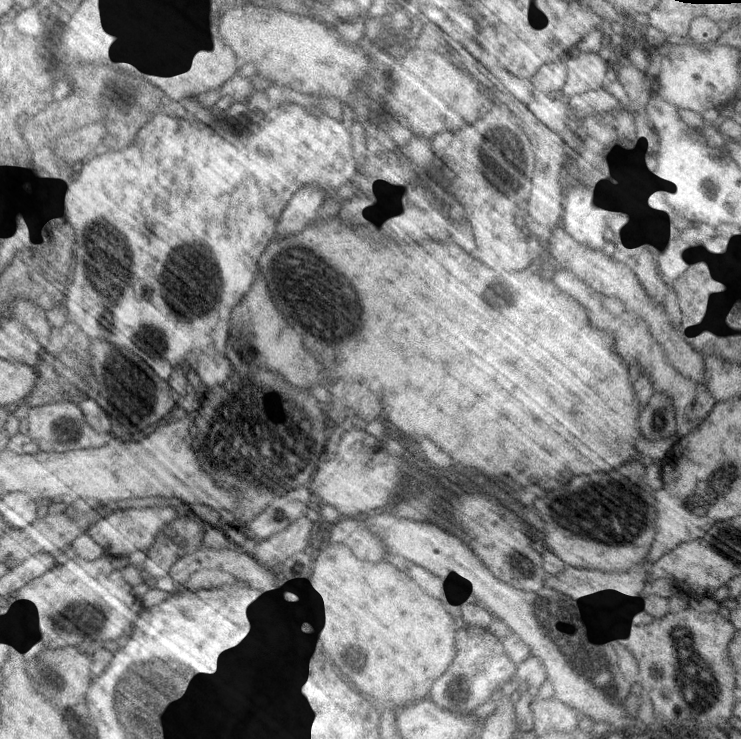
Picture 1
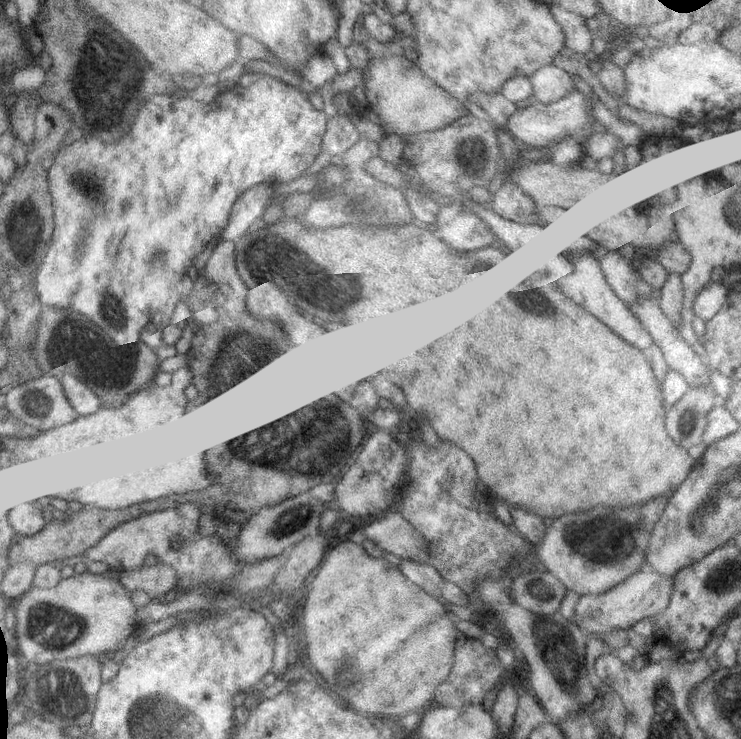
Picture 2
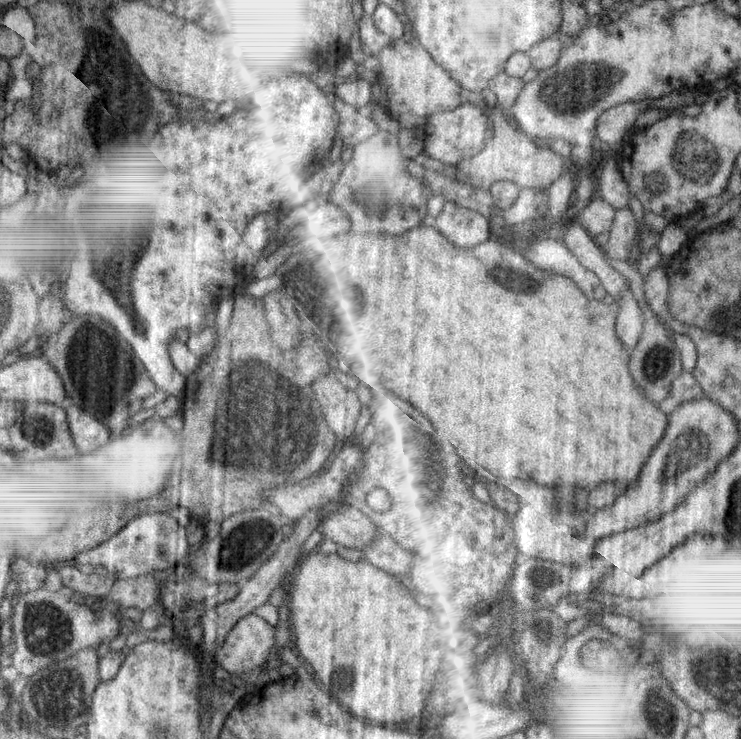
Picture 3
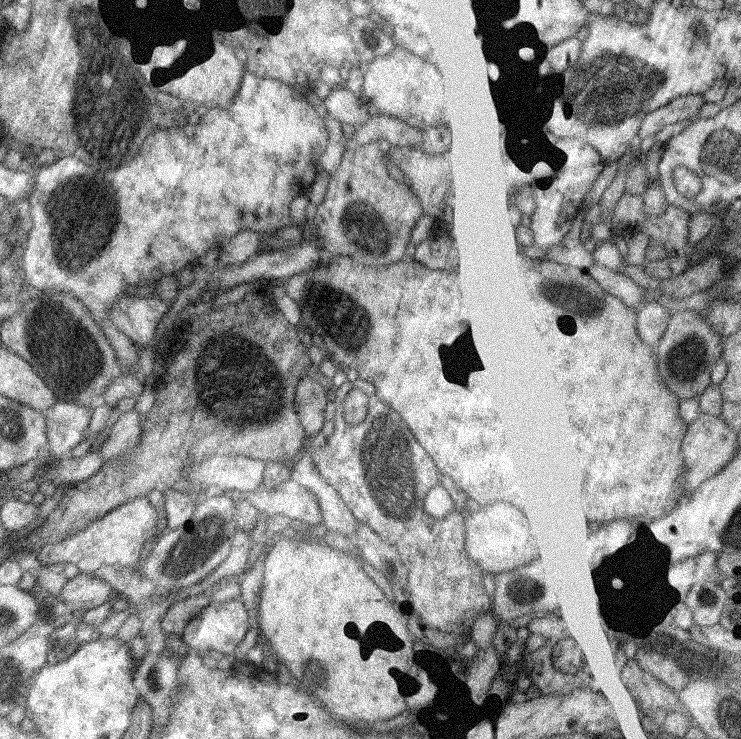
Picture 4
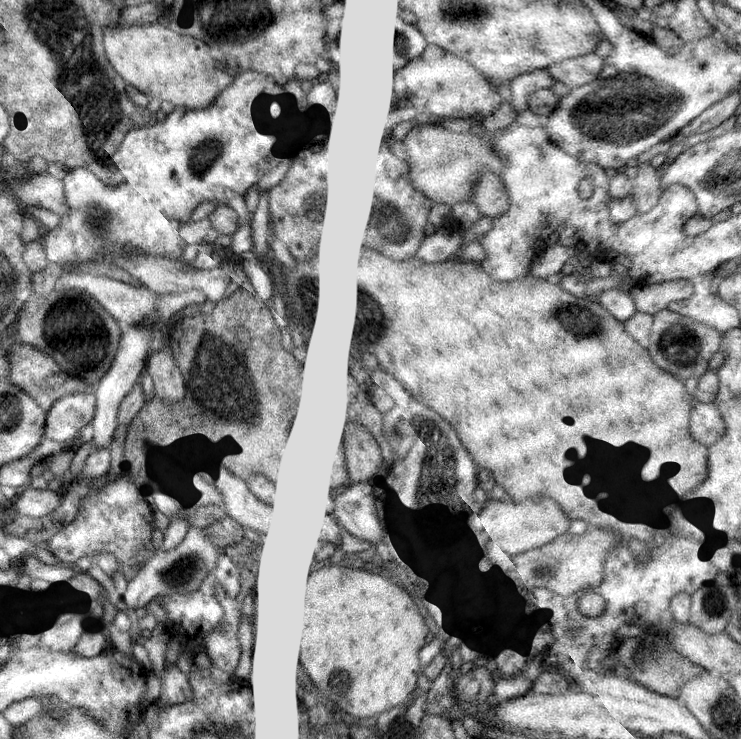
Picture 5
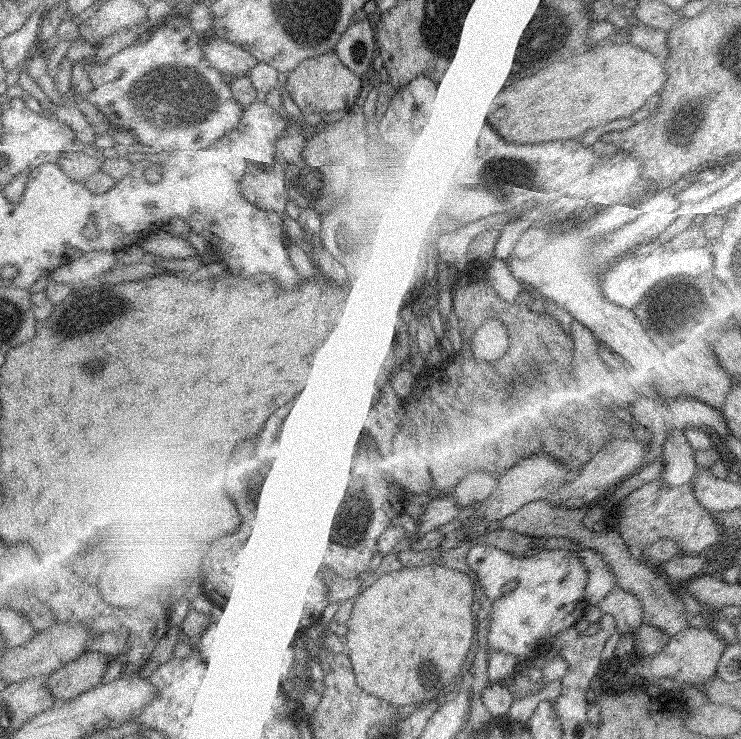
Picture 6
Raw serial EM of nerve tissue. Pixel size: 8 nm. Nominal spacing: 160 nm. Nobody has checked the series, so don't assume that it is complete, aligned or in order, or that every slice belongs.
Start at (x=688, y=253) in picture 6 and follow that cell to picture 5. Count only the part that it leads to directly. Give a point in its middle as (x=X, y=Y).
(x=128, y=305)

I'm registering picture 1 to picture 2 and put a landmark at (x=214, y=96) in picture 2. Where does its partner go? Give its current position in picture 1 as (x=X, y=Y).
(x=225, y=114)

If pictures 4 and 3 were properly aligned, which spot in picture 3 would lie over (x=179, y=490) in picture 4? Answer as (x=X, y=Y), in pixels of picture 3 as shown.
(x=200, y=501)

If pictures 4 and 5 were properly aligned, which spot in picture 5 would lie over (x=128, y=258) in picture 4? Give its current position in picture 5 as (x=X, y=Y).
(x=144, y=256)

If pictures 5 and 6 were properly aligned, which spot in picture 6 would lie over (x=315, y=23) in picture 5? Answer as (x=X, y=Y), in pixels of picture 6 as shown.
(x=378, y=30)

